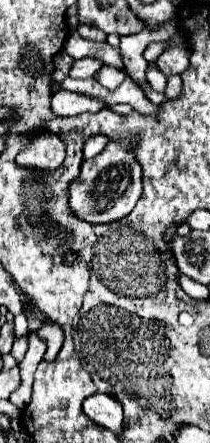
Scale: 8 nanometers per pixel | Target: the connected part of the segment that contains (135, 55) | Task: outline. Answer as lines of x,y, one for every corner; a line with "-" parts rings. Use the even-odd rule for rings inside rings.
168,22
162,28
156,28
156,32
144,28
142,32
134,34
134,36
126,36
120,40
120,52
122,52
124,68
128,70
134,84
138,84
140,88
142,88
142,82
146,82
146,68
148,68
148,62
142,58
144,48
150,42
168,40
172,36
172,32
174,32
174,26

